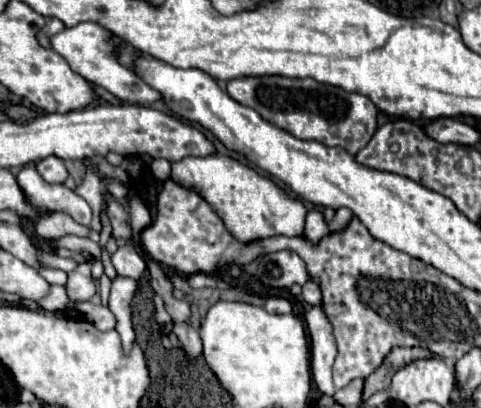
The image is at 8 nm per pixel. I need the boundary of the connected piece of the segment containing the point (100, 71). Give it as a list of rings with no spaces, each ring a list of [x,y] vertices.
[[[82,22],[72,28],[64,28],[60,34],[56,34],[52,38],[52,48],[70,64],[70,68],[76,74],[80,74],[88,82],[112,92],[114,96],[118,96],[124,102],[148,106],[156,100],[162,100],[162,94],[158,90],[148,86],[132,68],[126,68],[124,64],[120,64],[118,56],[126,48],[124,42],[116,34],[104,30],[96,22]]]

